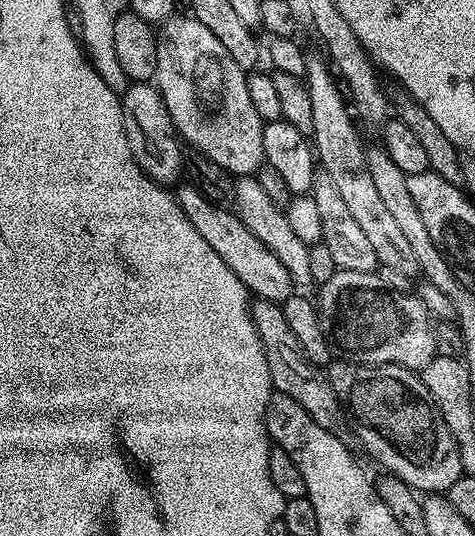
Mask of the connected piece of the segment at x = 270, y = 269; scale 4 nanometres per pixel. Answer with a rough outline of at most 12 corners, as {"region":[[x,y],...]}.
{"region":[[176,186],[191,227],[256,300],[294,296],[287,267],[232,208]]}

